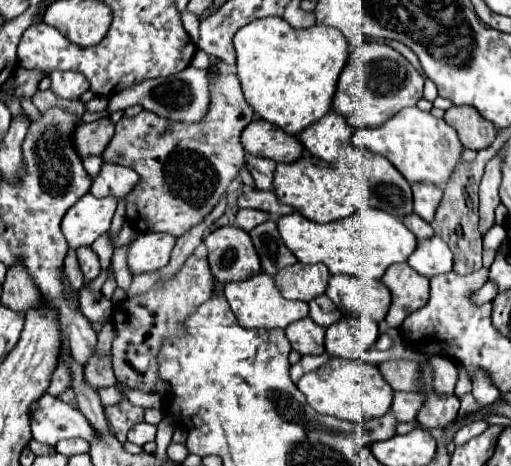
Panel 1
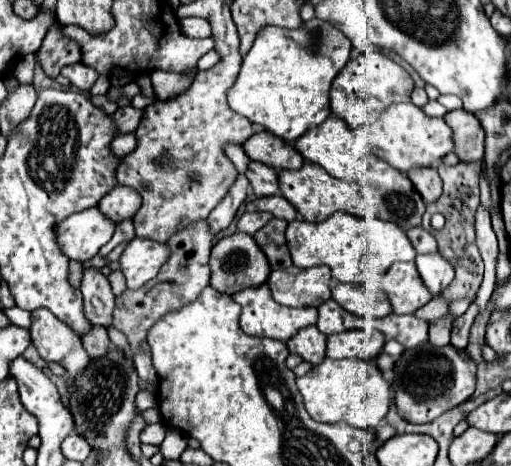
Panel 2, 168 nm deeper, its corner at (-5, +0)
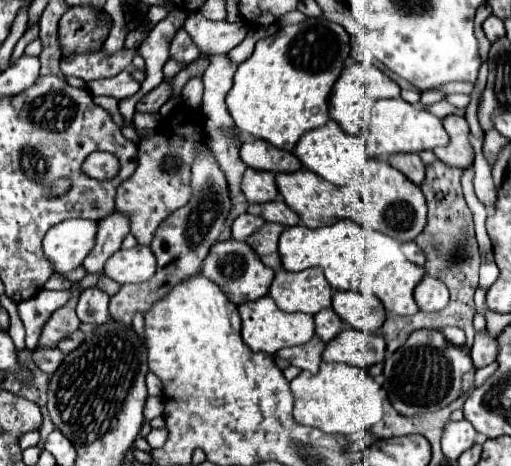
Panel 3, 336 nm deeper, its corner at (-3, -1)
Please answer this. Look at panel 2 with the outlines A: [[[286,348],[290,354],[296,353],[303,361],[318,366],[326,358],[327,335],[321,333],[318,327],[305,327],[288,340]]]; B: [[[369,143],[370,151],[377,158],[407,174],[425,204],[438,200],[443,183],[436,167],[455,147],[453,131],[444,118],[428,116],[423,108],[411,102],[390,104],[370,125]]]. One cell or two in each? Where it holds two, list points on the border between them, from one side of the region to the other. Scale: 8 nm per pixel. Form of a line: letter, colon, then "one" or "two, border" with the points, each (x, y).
A: one
B: two, border (435, 167), (415, 167), (406, 173)

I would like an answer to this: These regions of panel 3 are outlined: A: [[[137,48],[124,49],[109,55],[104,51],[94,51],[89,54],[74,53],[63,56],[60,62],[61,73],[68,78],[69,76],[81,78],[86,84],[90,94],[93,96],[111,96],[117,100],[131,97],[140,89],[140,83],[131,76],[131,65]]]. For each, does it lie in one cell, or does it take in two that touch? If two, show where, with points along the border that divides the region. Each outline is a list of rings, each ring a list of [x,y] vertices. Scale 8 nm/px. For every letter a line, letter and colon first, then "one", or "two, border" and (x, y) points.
A: two, border (129, 69), (124, 68), (111, 77), (100, 77), (86, 82)

